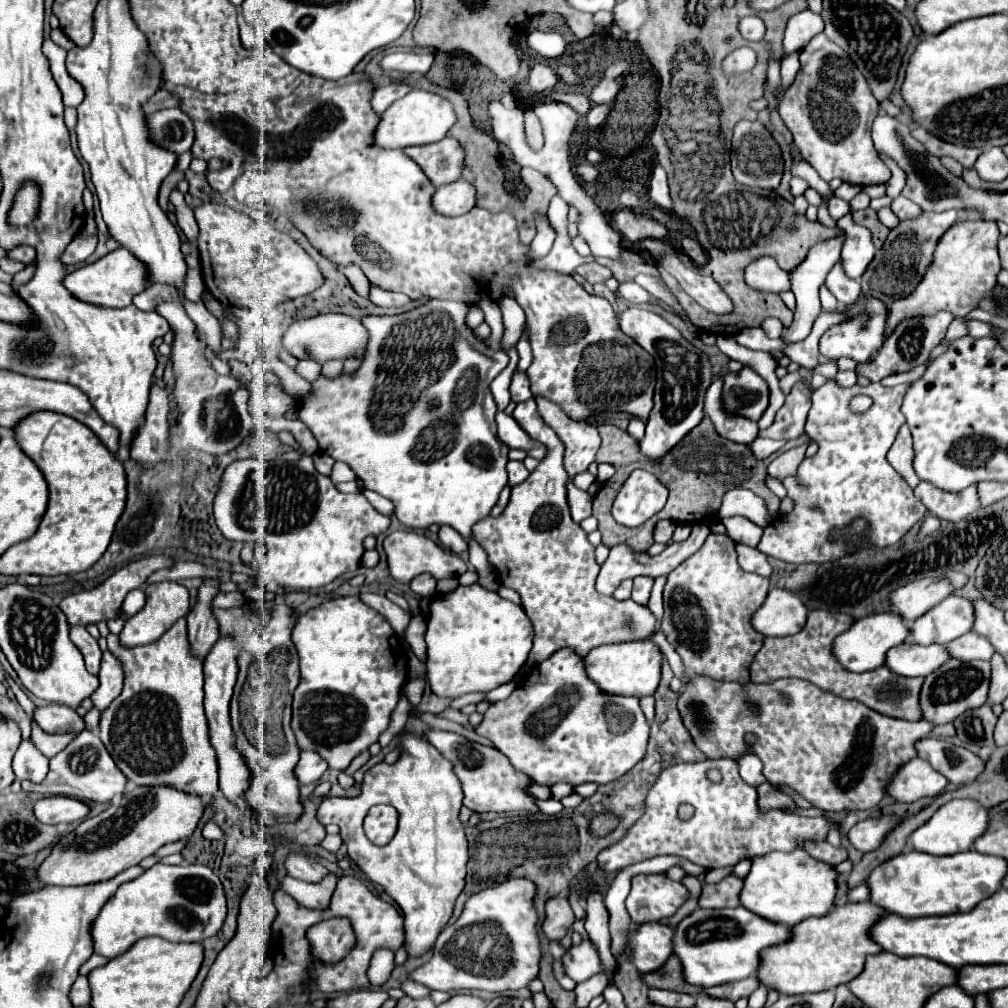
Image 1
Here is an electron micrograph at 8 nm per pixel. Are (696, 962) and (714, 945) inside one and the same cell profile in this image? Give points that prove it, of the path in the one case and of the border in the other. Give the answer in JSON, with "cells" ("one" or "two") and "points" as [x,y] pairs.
{"cells":"one","points":[[701,950]]}

